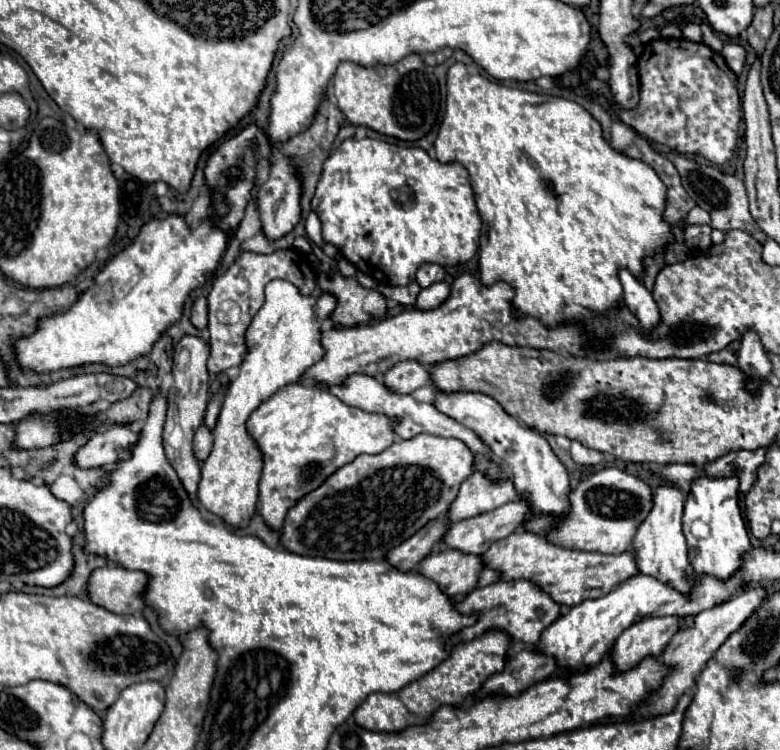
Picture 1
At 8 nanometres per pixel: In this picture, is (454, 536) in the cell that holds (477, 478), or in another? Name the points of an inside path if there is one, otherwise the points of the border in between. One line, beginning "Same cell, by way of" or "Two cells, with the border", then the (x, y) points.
Two cells, with the border (450, 524), (488, 513), (493, 511), (493, 509), (497, 509), (497, 507), (501, 507), (501, 505), (518, 500), (519, 497)

